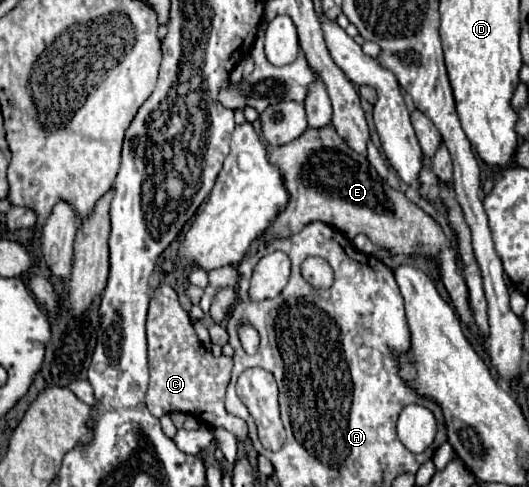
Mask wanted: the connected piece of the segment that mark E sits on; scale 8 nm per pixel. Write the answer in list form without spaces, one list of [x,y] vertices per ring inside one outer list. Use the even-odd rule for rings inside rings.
[[[333,125],[321,129],[309,127],[295,141],[273,149],[269,153],[269,159],[271,163],[279,165],[291,199],[287,207],[279,213],[279,217],[273,221],[269,231],[265,233],[265,239],[289,237],[301,231],[301,227],[305,227],[307,223],[323,221],[325,225],[341,231],[347,239],[353,239],[355,235],[363,233],[377,247],[389,249],[391,251],[389,265],[393,267],[419,251],[437,255],[437,259],[441,261],[443,283],[453,299],[459,317],[469,325],[469,329],[475,335],[479,335],[469,309],[467,287],[459,273],[457,251],[449,245],[439,223],[423,209],[419,209],[415,203],[411,203],[401,191],[391,189],[389,183],[383,181],[375,171],[371,175],[369,161],[363,155],[355,153],[345,143],[345,139],[337,135]]]

